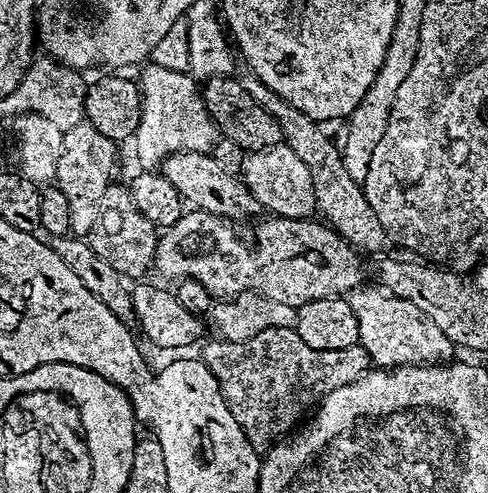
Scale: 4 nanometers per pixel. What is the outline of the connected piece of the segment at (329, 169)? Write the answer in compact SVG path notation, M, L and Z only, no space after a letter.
M249 80L246 87L250 95L253 95L266 111L274 115L280 125L284 143L290 146L291 150L298 155L298 159L308 166L311 178L314 179L317 208L321 214L324 213L323 218L327 224L332 226L352 248L383 254L388 245L387 224L378 219L377 213L370 207L361 182L356 181L350 175L339 142L336 143L324 131L325 126L321 122L310 119L305 112L288 103L260 80Z

